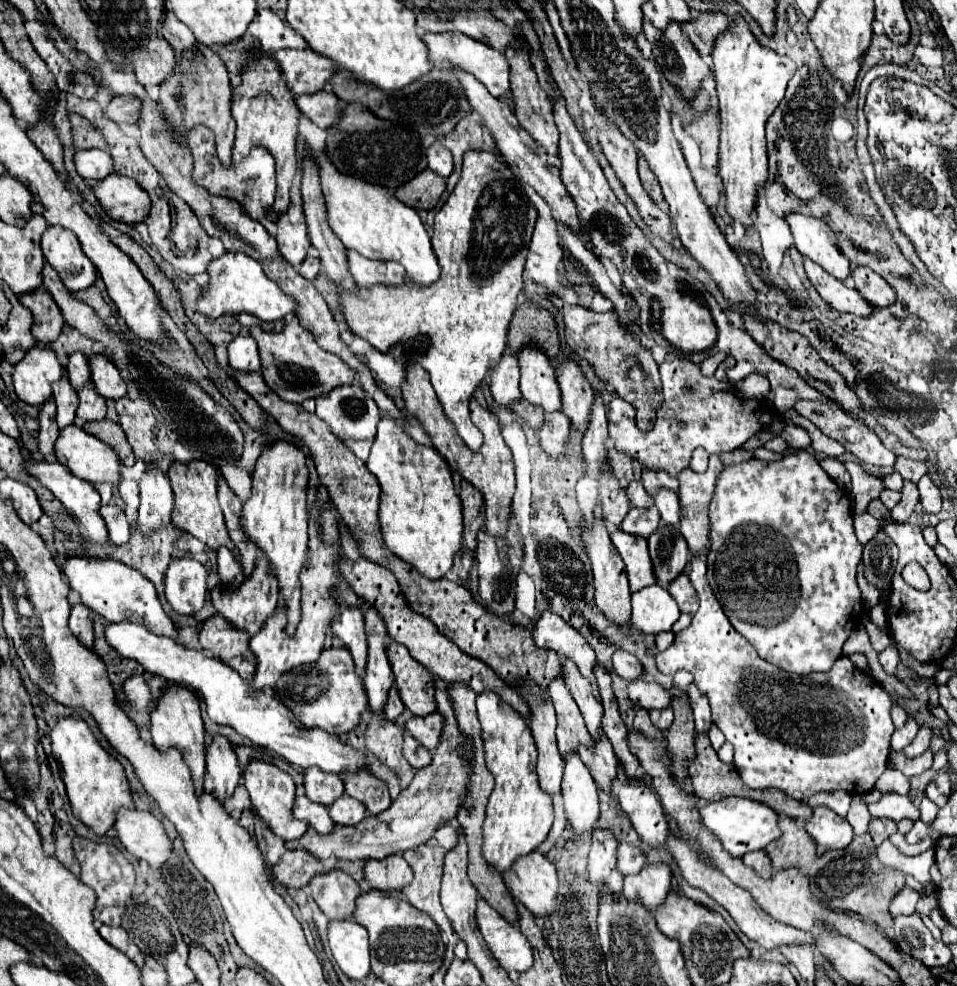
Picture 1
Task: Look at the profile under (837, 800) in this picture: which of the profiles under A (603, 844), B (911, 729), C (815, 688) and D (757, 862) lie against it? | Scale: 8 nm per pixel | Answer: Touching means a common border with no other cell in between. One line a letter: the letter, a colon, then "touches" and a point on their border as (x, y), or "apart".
A: apart
B: apart
C: touches (830, 791)
D: apart

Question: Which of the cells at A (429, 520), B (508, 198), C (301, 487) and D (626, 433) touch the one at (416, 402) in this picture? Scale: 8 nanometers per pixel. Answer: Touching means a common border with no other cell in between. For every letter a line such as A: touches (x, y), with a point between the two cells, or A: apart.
A: touches (443, 457)
B: touches (444, 412)
C: apart
D: apart

